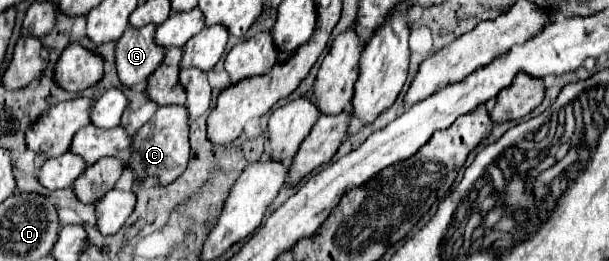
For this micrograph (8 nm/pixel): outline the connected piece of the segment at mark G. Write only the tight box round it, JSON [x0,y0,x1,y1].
[115,24,165,86]

